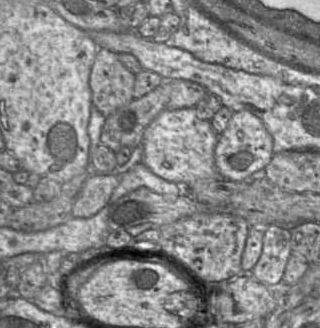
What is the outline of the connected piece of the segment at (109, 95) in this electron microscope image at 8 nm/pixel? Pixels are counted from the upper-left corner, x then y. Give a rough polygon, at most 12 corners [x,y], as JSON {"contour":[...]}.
{"contour":[[99,48],[92,104],[107,118],[134,99],[136,74]]}

